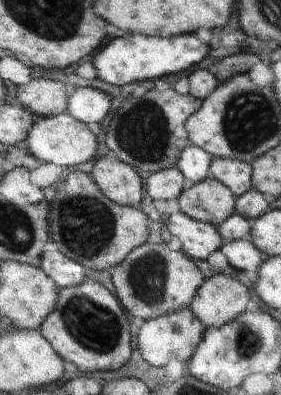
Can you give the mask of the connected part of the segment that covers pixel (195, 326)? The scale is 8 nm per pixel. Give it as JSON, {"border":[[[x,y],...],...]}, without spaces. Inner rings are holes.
{"border":[[[189,308],[159,315],[140,324],[137,336],[138,348],[141,355],[158,368],[164,368],[172,359],[185,363],[189,361],[196,347],[201,343],[204,329],[202,321],[199,321],[199,317],[195,317]]]}

